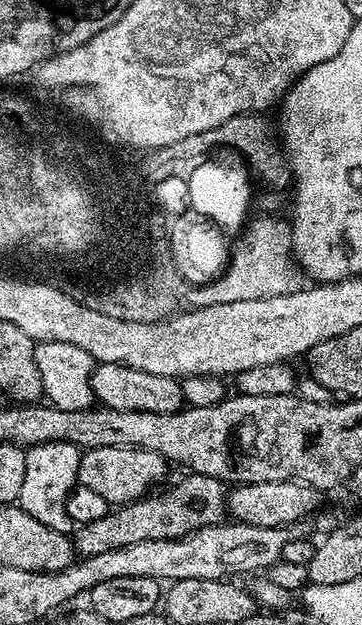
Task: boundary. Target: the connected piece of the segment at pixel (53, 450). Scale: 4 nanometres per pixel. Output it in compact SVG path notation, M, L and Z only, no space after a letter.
M53 441L37 447L28 447L26 453L25 482L21 484L17 506L29 513L29 517L37 517L41 525L49 525L49 529L70 532L73 524L69 517L67 499L79 482L79 466L83 451L72 443Z

